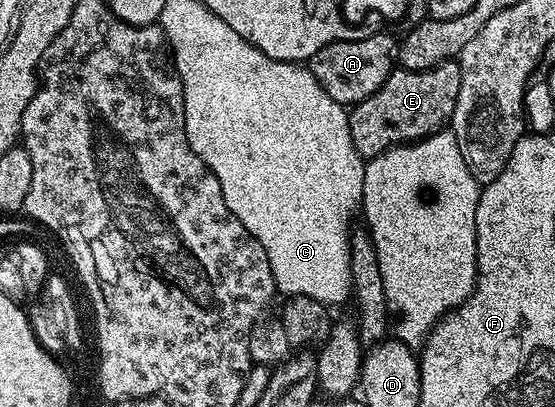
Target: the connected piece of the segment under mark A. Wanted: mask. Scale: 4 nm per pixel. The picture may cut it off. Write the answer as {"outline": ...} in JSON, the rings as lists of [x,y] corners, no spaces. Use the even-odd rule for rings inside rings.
{"outline":[[[376,32],[365,34],[361,40],[339,40],[330,42],[318,50],[310,61],[310,67],[314,78],[334,98],[334,102],[345,106],[351,106],[370,98],[386,82],[386,78],[392,73],[398,64],[398,40],[388,32]]]}

